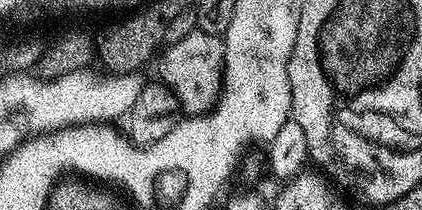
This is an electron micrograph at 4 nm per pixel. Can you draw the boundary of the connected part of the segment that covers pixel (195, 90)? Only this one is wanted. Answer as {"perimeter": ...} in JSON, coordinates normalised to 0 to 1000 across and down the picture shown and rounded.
{"perimeter":[[[455,143],[427,181],[427,200],[400,214],[382,267],[382,395],[400,410],[417,448],[424,519],[443,557],[491,548],[526,452],[526,329],[536,314],[528,176]]]}

